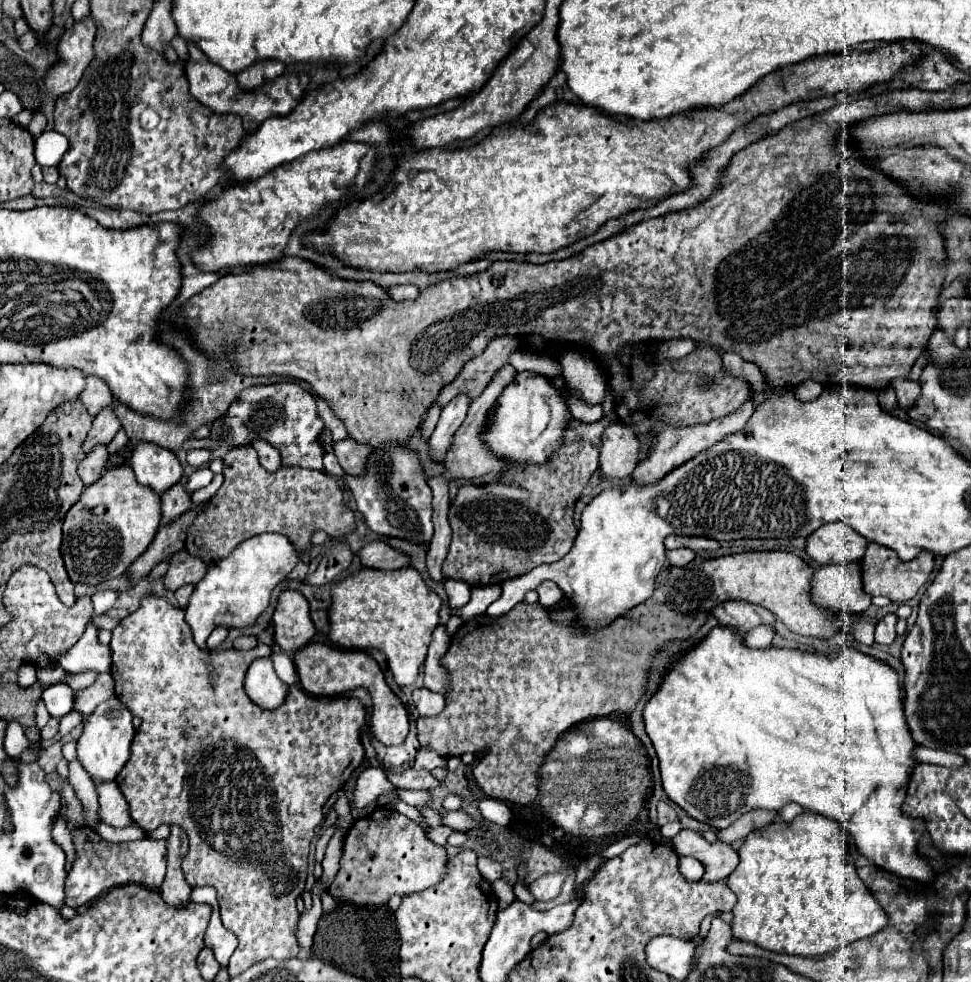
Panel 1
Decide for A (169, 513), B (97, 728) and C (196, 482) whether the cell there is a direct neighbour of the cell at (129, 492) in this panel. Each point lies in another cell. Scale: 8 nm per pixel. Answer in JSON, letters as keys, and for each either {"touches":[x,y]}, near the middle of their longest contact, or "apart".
{"A":{"touches":[161,509]},"B":"apart","C":"apart"}

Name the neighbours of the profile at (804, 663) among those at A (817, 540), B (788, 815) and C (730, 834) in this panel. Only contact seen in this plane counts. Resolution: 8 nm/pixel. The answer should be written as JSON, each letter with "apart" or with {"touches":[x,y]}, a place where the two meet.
{"A":"apart","B":{"touches":[792,802]},"C":{"touches":[747,812]}}

